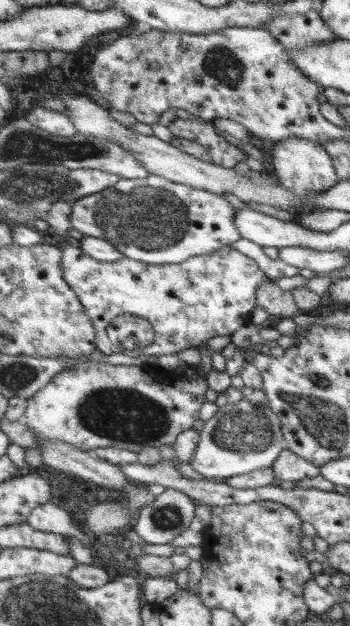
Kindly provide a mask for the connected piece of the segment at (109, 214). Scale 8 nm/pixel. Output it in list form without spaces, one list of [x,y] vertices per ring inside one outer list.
[[[151,175],[144,179],[122,178],[119,183],[103,192],[79,199],[74,203],[72,219],[75,228],[85,236],[109,240],[129,258],[151,264],[181,264],[191,257],[213,254],[241,240],[243,234],[239,230],[237,216],[237,209],[223,194]]]

